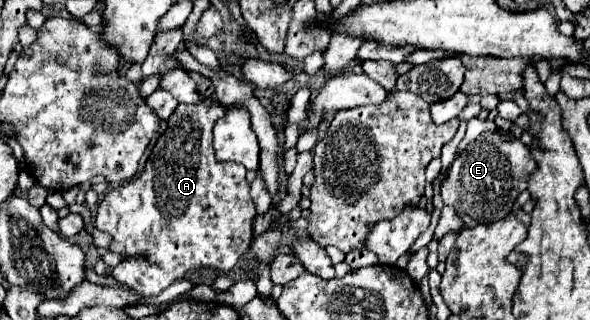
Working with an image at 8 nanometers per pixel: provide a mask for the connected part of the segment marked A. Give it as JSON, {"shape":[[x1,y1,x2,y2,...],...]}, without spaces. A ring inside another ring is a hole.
{"shape":[[216,101,212,105,178,105,168,119,168,129,156,141,144,171,124,185,108,189,98,205,96,227,112,237,108,249,122,257,112,269,112,275,142,297,156,297,174,281,204,267,228,273,250,249,256,209,250,197,250,185,246,183,246,169,244,165,216,161,212,149,212,129,224,113,226,109]]}

